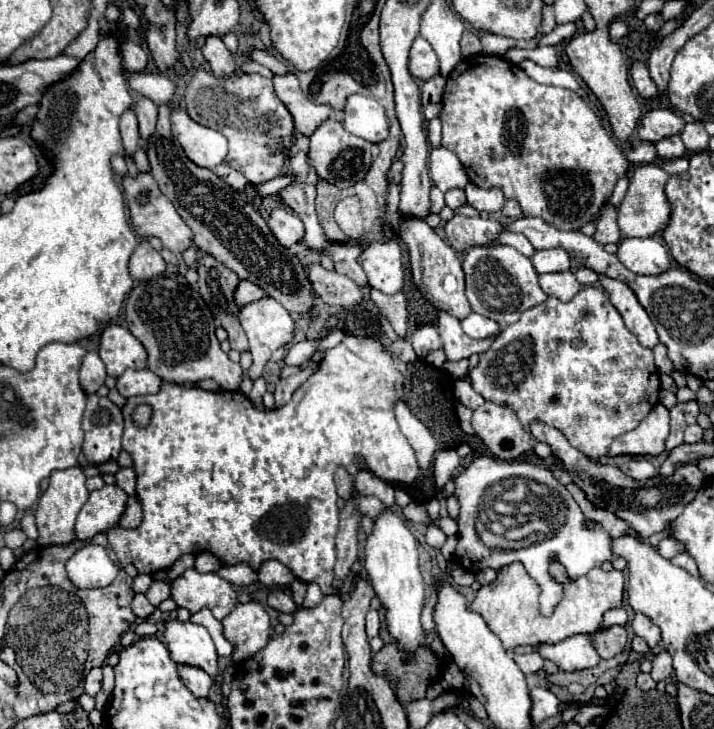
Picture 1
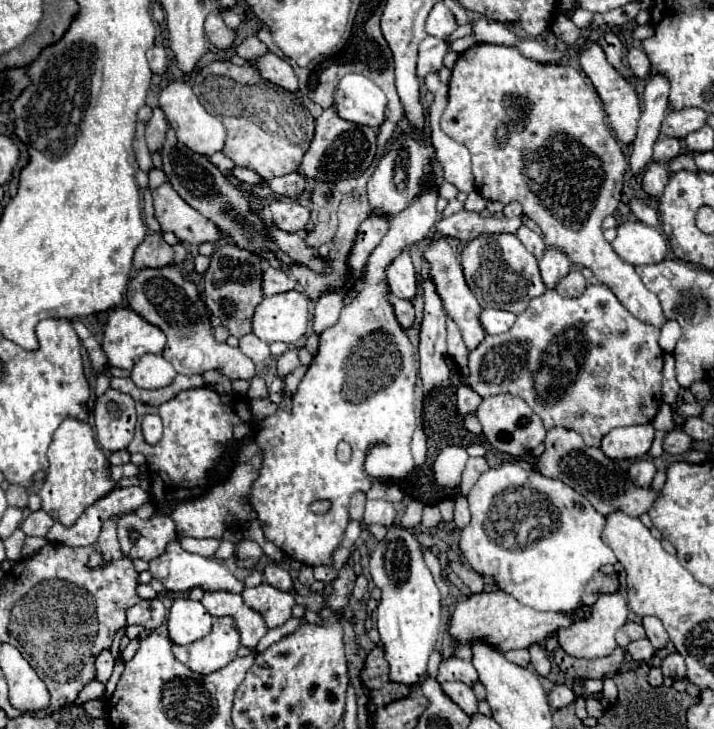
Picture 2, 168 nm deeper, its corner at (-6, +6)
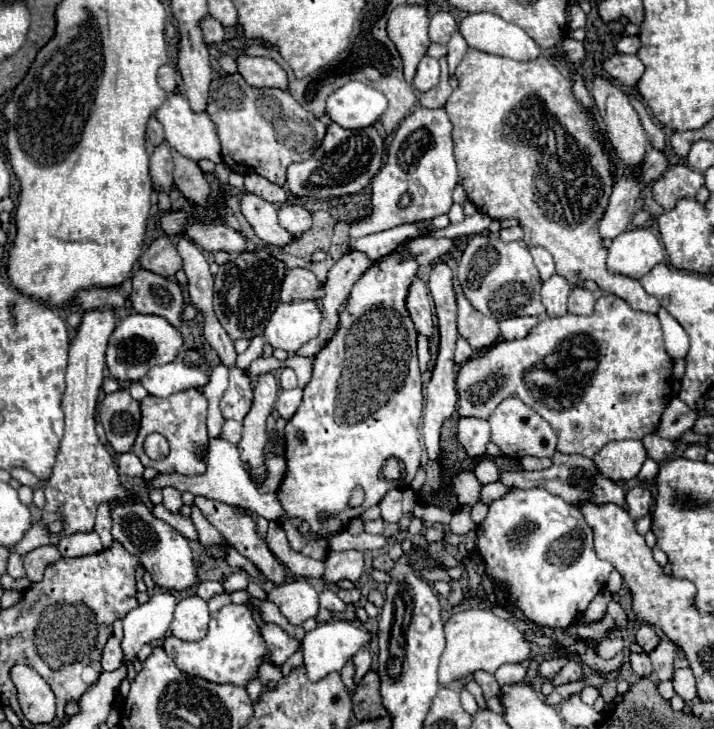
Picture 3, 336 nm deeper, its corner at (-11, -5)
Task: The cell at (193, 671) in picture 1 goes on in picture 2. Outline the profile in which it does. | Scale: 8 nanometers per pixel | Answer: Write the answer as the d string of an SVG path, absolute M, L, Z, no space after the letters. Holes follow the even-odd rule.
M213 618L213 630L203 640L187 646L175 646L173 654L187 668L199 674L211 674L225 668L233 658L237 658L239 634L233 628L231 618Z

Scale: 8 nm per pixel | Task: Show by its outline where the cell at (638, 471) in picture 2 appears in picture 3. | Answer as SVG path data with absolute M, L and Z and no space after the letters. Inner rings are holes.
M638 485L626 493L626 511L632 519L640 519L648 515L652 509L652 495L650 489L644 485Z

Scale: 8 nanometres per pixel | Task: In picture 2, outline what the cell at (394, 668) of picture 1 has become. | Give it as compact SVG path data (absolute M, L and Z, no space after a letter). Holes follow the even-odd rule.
M377 644L367 654L361 678L363 678L365 690L371 698L369 704L373 704L373 706L387 706L399 698L411 696L417 690L417 686L405 686L405 684L393 682L389 678L389 664L385 660L385 652L383 652L381 644Z

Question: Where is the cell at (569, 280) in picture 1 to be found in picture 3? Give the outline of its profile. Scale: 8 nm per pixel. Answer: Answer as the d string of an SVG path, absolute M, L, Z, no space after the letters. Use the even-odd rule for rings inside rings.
M574 287L570 297L568 297L568 313L592 315L594 303L596 303L596 299L590 291L586 291L584 287Z

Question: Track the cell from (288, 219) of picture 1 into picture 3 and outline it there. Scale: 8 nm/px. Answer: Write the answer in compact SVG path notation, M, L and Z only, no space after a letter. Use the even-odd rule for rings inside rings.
M282 205L278 217L280 217L280 225L294 237L302 235L312 227L312 217L302 205Z

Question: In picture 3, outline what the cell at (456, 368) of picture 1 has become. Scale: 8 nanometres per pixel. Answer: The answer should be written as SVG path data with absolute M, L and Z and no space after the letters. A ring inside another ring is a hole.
M462 291L456 293L456 301L458 301L458 333L470 343L470 347L474 351L492 347L500 335L498 321L478 313L468 303L468 299L464 297Z

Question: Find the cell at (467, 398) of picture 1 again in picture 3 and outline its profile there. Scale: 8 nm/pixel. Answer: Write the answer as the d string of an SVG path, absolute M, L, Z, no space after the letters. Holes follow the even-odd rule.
M460 419L458 441L466 449L468 457L484 457L490 443L490 425L484 419Z

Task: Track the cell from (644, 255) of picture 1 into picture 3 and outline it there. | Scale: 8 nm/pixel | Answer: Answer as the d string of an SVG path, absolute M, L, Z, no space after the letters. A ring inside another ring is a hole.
M630 229L618 235L610 249L606 267L610 273L640 279L654 265L664 261L664 247L650 229Z

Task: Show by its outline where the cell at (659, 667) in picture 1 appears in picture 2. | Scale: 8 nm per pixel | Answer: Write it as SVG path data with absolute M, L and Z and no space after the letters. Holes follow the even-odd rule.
M671 652L663 658L661 662L661 670L663 676L671 676L671 678L683 678L685 676L685 662L683 656L679 652Z

